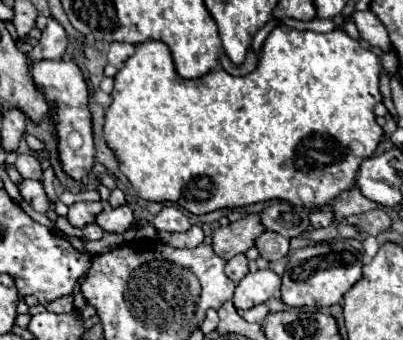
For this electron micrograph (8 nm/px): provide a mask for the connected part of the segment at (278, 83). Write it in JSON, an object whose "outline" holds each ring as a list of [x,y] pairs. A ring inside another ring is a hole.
{"outline":[[[276,26],[264,42],[258,68],[242,78],[214,68],[202,78],[186,80],[178,76],[170,48],[164,42],[148,40],[136,46],[134,56],[124,62],[114,78],[104,138],[116,154],[122,174],[144,200],[178,202],[192,214],[250,206],[270,198],[288,200],[294,206],[308,209],[324,208],[338,198],[340,192],[354,186],[362,158],[372,156],[380,144],[384,132],[374,114],[374,106],[382,102],[380,72],[382,60],[340,30],[318,34],[312,30]],[[302,136],[310,136],[312,140],[304,144]],[[354,144],[362,146],[360,156],[354,154],[360,152],[360,148],[354,150]],[[318,148],[328,150],[324,152],[328,156],[328,166],[336,166],[336,172],[324,174],[324,170],[316,166],[314,156],[320,154]]]}

